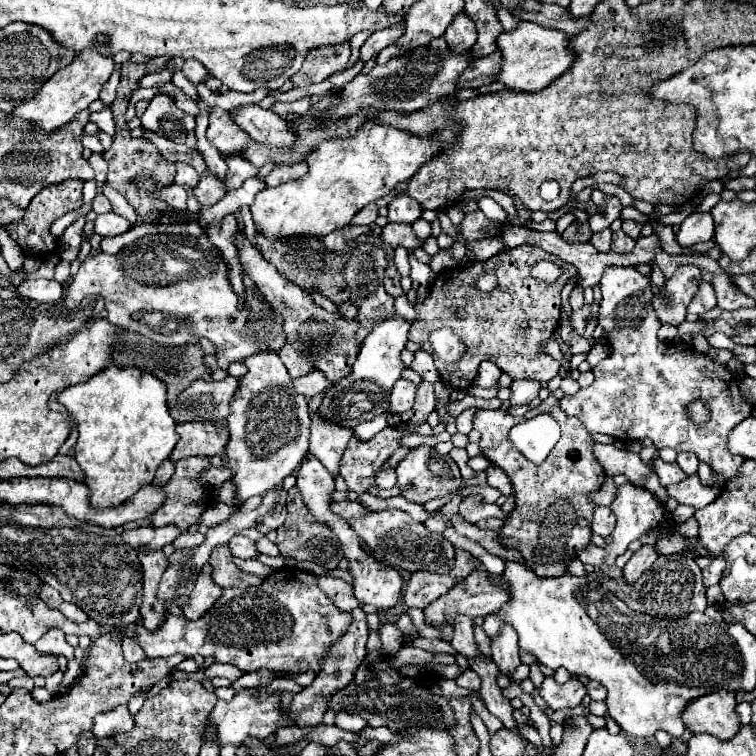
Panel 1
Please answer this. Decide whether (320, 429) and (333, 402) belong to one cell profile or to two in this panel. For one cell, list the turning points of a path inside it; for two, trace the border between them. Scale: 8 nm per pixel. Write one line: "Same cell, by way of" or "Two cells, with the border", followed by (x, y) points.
Two cells, with the border (324, 395), (321, 407), (319, 408), (319, 414), (323, 415), (324, 419), (332, 420), (341, 426), (353, 429)

